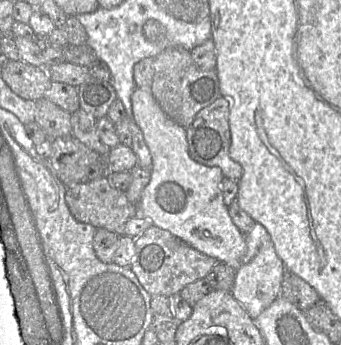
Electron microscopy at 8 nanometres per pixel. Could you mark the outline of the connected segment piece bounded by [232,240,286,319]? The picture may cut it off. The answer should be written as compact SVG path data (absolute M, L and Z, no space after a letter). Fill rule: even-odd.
M272 240L263 244L250 262L236 270L232 294L252 319L279 297L285 270Z

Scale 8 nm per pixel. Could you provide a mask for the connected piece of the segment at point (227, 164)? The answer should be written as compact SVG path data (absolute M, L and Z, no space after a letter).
M221 95L212 104L198 112L193 123L186 128L186 138L189 154L193 160L209 167L219 167L224 177L239 181L243 176L243 168L230 157L229 114L229 101Z

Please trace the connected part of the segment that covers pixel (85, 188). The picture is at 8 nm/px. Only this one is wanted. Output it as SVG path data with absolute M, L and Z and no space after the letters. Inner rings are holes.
M109 176L67 187L66 203L78 221L91 224L97 229L107 229L120 236L124 235L125 224L139 214L138 206L128 200L126 191L121 191L110 183Z

